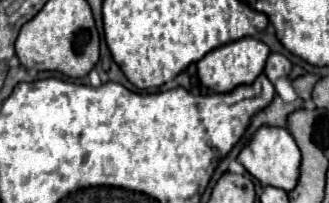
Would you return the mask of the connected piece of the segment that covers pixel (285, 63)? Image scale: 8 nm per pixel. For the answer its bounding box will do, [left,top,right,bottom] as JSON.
[264,53,290,81]

